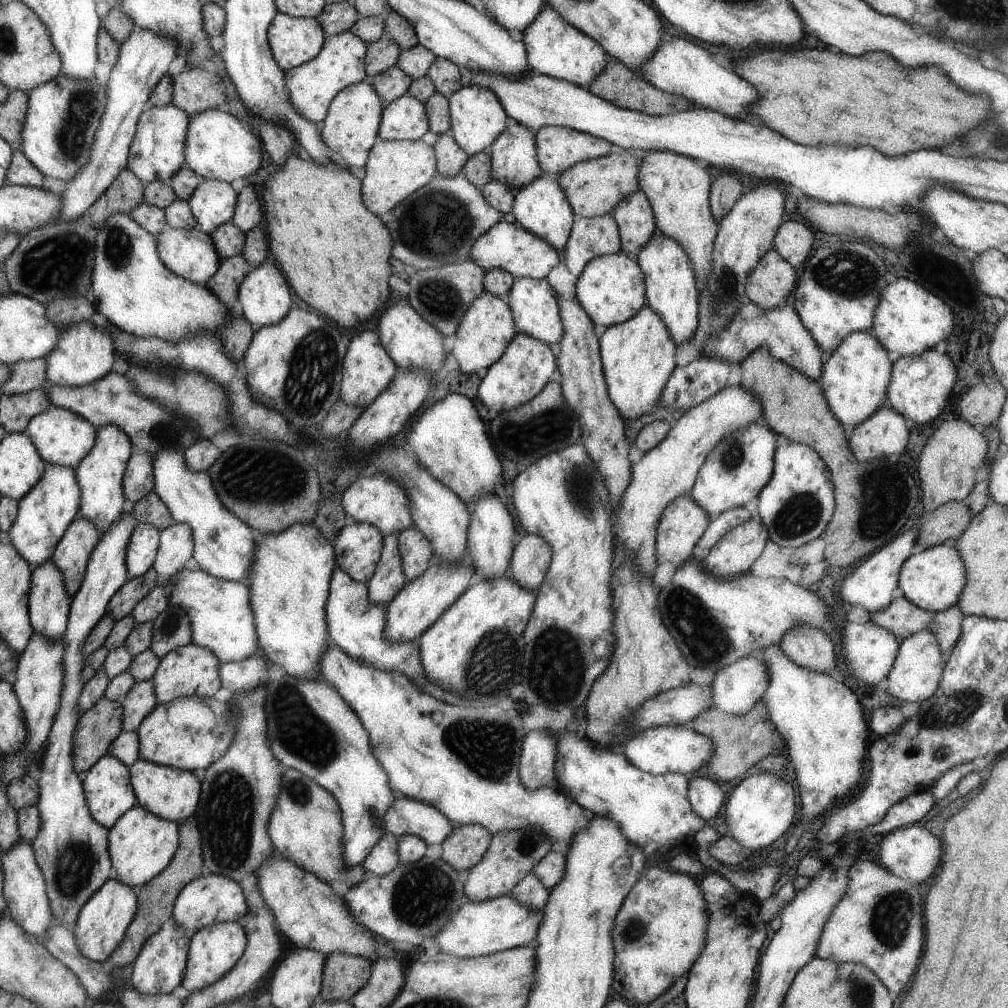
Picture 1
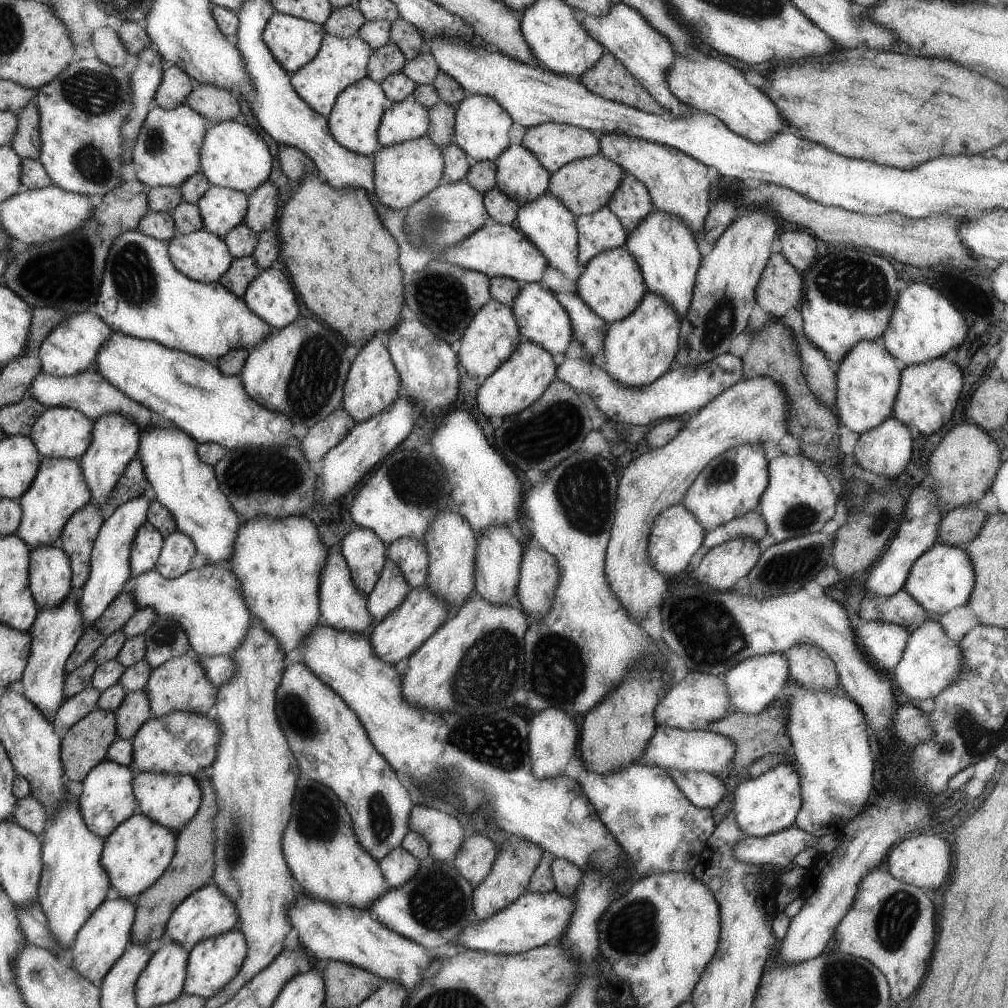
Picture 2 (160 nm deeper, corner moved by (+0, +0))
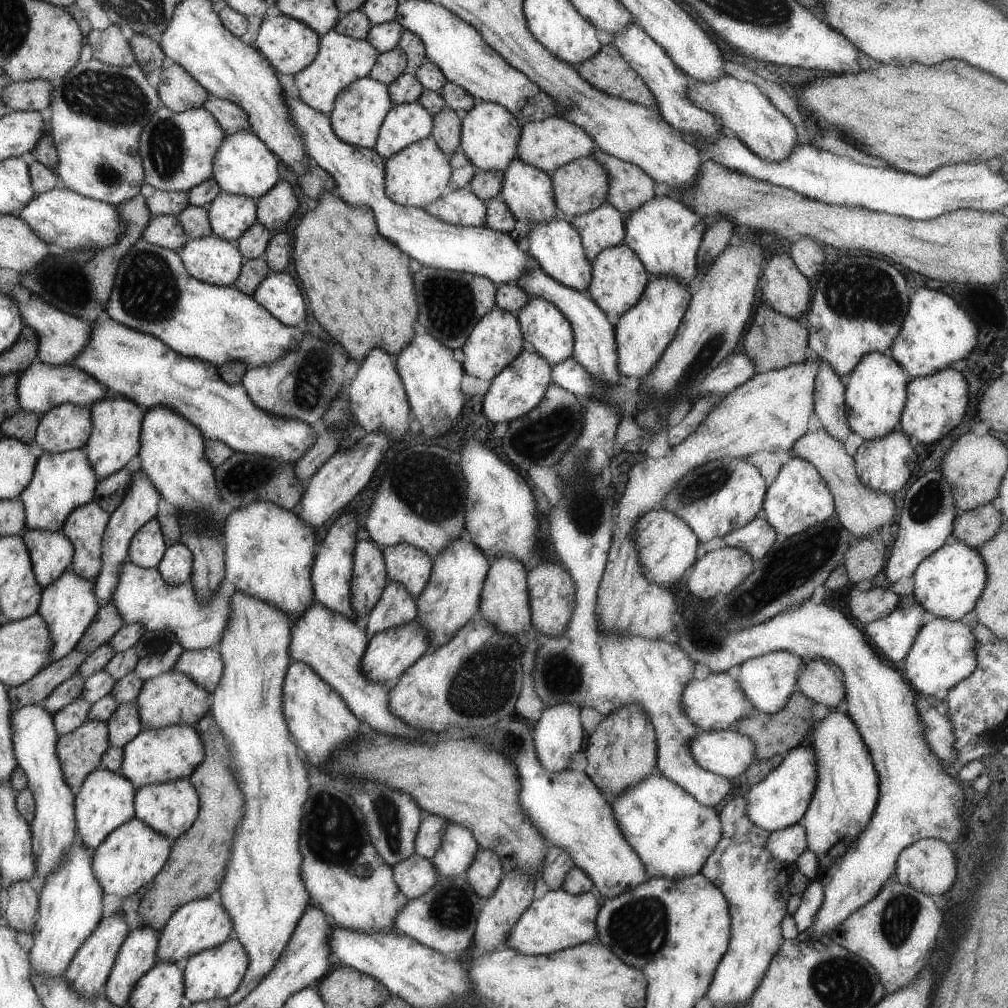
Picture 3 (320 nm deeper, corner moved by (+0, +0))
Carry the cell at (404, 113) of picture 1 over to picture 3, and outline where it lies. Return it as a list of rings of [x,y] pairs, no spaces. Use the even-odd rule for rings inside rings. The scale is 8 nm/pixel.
[[[419,102],[394,104],[382,121],[374,149],[388,160],[408,145],[430,136],[432,131],[432,116]]]

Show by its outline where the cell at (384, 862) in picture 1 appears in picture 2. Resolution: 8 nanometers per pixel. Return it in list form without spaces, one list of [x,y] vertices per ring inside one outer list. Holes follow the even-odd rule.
[[[396,846],[395,850],[378,862],[391,888],[400,888],[406,882],[411,881],[420,867],[420,861],[414,855],[403,850],[402,846]]]

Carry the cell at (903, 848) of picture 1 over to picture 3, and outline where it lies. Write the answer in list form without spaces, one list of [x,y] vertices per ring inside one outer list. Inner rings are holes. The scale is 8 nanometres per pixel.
[[[922,839],[906,847],[897,858],[895,877],[903,885],[909,885],[921,893],[940,896],[948,892],[956,880],[954,852],[940,839]]]

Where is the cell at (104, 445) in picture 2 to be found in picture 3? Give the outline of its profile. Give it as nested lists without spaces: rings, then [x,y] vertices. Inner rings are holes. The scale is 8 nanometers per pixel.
[[[110,394],[92,405],[91,419],[94,424],[91,430],[90,440],[84,446],[87,457],[94,467],[99,479],[111,477],[119,470],[126,467],[130,458],[138,454],[140,446],[140,422],[142,422],[142,410],[134,404],[132,399]]]

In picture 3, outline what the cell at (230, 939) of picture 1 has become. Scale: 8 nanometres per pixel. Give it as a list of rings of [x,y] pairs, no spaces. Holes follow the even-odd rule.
[[[228,939],[216,948],[195,954],[194,957],[185,962],[184,967],[184,978],[187,986],[186,1000],[191,1004],[196,1004],[200,1001],[231,997],[242,985],[249,964],[250,956],[247,954],[243,943],[238,939]]]

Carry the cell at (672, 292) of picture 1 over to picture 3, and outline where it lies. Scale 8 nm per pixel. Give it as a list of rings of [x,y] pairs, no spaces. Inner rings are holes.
[[[656,193],[646,204],[624,217],[623,240],[643,261],[651,277],[674,277],[686,286],[698,278],[698,256],[702,247],[706,225],[691,207],[666,193]]]

